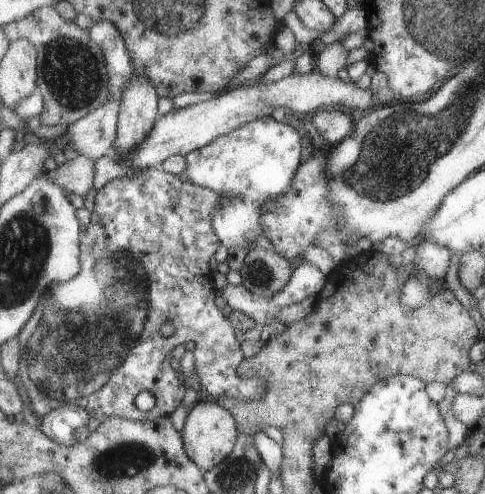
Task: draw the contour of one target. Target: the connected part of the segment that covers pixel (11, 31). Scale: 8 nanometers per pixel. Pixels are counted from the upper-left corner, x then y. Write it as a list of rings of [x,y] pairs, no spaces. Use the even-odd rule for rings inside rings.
[[[45,5],[28,14],[25,18],[13,21],[3,26],[11,41],[29,39],[38,48],[38,91],[44,96],[44,109],[40,114],[41,124],[67,126],[79,122],[90,112],[96,111],[112,96],[110,88],[110,72],[107,56],[103,47],[90,35],[90,30],[79,28],[75,22],[67,20],[56,5]]]

